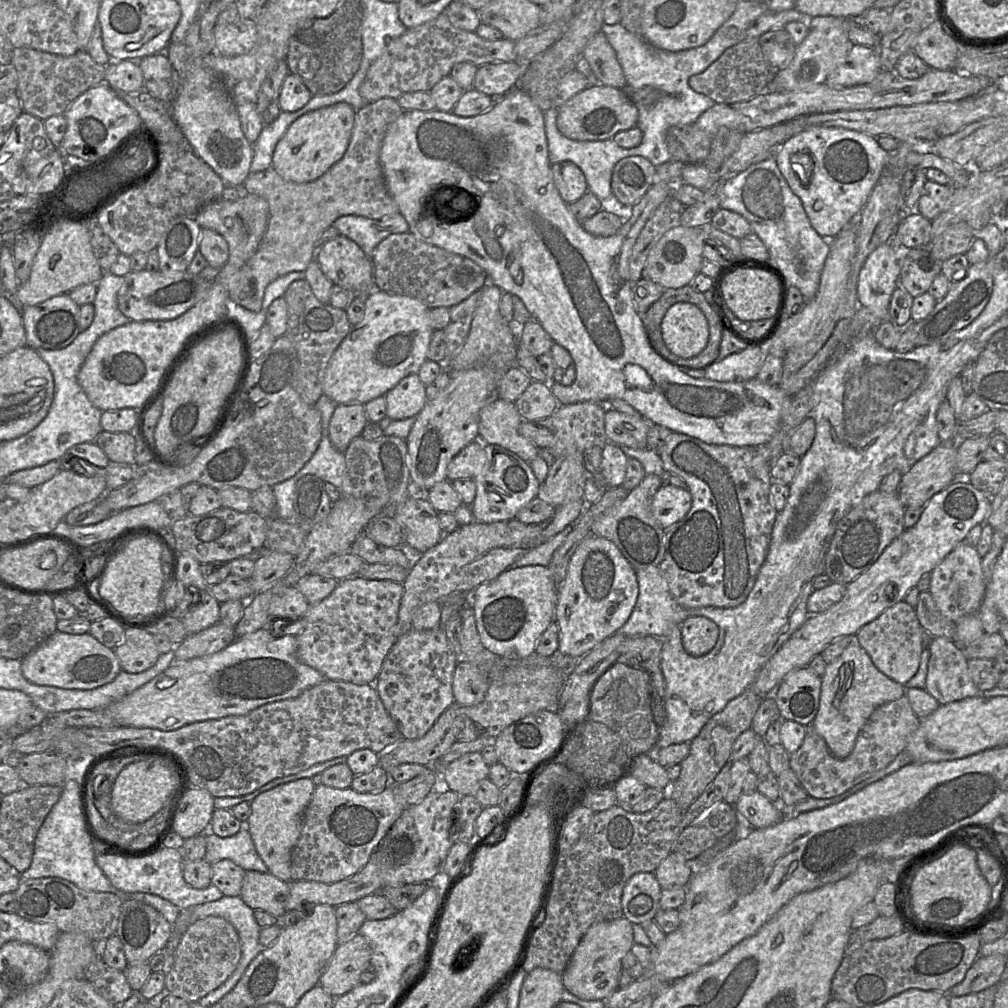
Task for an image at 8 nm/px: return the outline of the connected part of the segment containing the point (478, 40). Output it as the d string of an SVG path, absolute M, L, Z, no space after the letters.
M441 13L435 19L410 28L392 39L382 54L371 63L360 84L359 93L367 103L386 97L397 99L404 93L429 92L443 77L450 75L453 66L460 62L470 62L479 67L487 63L516 60L514 41L505 37L486 40L476 32L453 26L448 17Z

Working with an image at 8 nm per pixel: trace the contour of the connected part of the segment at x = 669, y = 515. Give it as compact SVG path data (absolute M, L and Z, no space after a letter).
M664 483L652 499L651 512L658 524L665 530L688 513L691 503L691 494L687 488L681 489Z

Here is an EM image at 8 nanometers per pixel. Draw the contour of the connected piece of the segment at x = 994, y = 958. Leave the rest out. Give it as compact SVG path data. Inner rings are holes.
M996 954L988 957L978 957L967 971L963 981L951 988L950 991L942 993L947 993L947 995L952 997L958 997L971 993L979 993L991 986L995 986L1000 981L1002 981L1002 974L1005 969L1006 961L1007 956L1001 954Z

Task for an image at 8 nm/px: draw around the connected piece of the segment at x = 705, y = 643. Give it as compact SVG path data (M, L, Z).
M691 616L680 624L682 644L685 651L694 657L709 653L717 643L719 627L704 616Z

